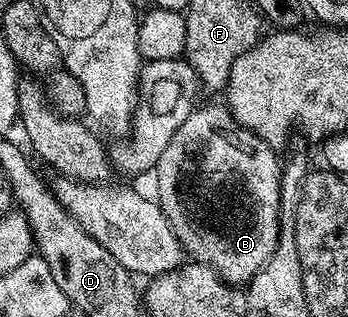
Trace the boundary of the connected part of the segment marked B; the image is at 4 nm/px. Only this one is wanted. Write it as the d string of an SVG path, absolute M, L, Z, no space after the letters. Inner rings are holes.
M197 106L190 113L190 117L186 117L186 121L182 121L182 125L174 133L174 137L170 137L170 145L166 145L162 157L158 157L154 168L154 176L156 175L156 191L158 202L162 213L166 213L166 221L170 221L170 225L174 229L174 233L178 237L178 241L185 249L185 252L195 262L204 263L210 269L214 269L220 274L227 283L233 285L247 285L251 283L252 278L256 276L266 265L266 261L270 261L270 257L274 253L274 249L280 240L280 173L282 170L281 160L276 160L277 152L262 137L258 137L252 131L247 131L243 125L232 116L232 112L227 106L220 107L203 107Z

